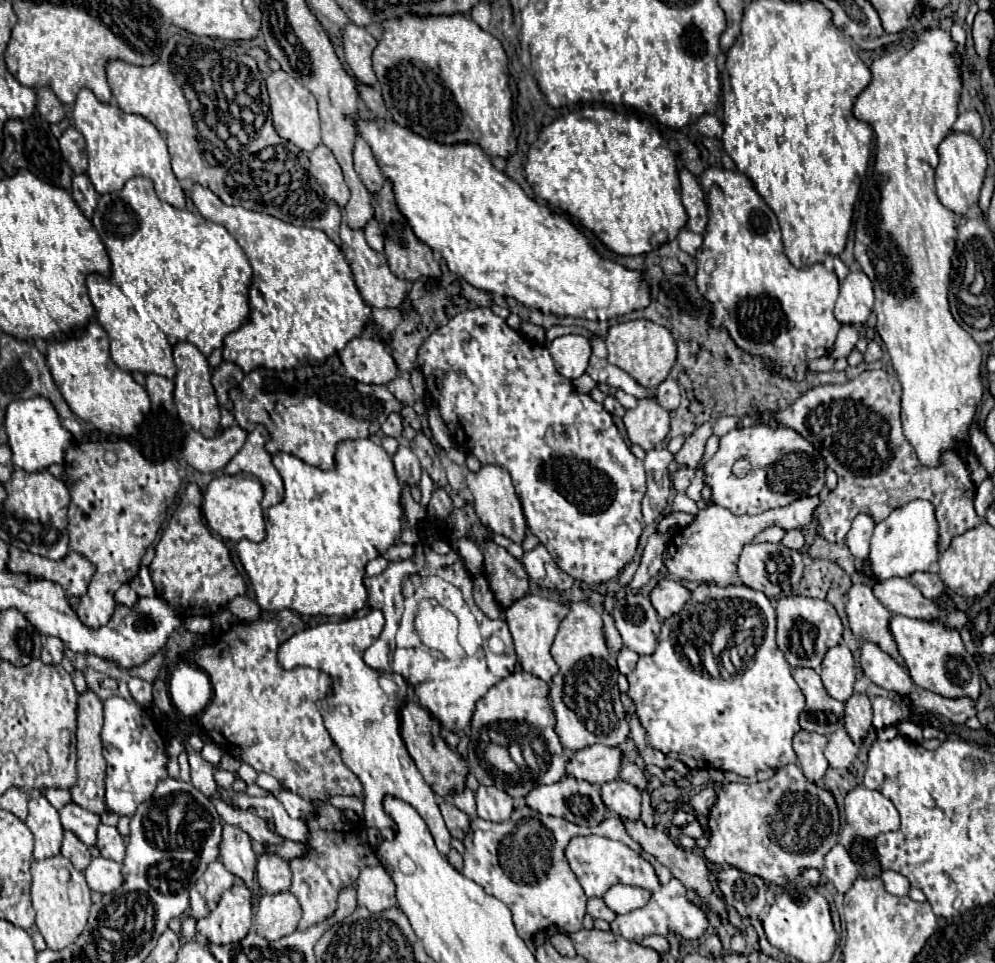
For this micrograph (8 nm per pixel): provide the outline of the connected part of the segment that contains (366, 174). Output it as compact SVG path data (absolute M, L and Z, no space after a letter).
M358 138L354 146L354 170L358 172L360 180L364 182L370 194L380 192L384 184L384 176L380 172L380 166L374 160L374 154L370 152L370 146L362 138Z

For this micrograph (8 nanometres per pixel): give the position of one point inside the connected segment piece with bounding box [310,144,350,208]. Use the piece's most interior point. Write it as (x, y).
(323, 166)

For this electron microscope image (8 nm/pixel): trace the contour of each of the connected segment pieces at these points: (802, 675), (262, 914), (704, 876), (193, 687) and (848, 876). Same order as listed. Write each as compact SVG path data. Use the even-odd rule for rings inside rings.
M792 668L792 676L806 696L806 708L800 714L800 726L808 732L832 734L844 726L844 704L834 700L822 686L812 668Z
M290 892L260 896L254 918L256 932L266 940L280 940L296 930L300 916L300 904Z
M622 820L622 822L624 822L624 828L626 828L628 836L630 836L632 840L636 840L636 842L644 848L644 852L656 856L656 858L672 872L672 876L678 878L686 888L694 888L694 890L698 892L698 896L702 898L702 902L710 908L710 912L714 912L714 914L726 918L726 906L724 906L724 902L712 892L712 886L710 886L710 882L708 882L708 866L706 866L706 858L704 858L704 856L700 856L700 854L696 854L696 852L692 852L692 850L684 850L684 848L678 846L664 830L660 830L660 828L656 828L656 826L646 828L640 820L634 820L634 822Z
M180 662L170 676L170 696L182 716L196 716L210 702L210 680L194 664Z
M838 844L826 854L826 862L824 862L822 874L828 878L830 884L834 884L834 888L840 894L844 894L854 884L854 880L858 876L858 870L856 870L856 864L852 862L847 849L842 844Z

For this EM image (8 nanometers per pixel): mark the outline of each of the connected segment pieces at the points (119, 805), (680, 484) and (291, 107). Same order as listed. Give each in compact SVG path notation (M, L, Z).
M112 696L104 702L104 758L106 758L106 806L120 816L132 816L144 800L148 800L158 780L168 778L166 744L156 732L154 720L136 702Z
M680 468L680 470L674 474L674 488L676 488L678 492L684 492L684 490L690 486L692 478L694 478L694 470L692 470L692 468Z
M278 70L272 72L266 78L266 88L270 96L270 112L274 118L276 132L284 138L296 144L304 152L312 152L320 144L320 120L318 120L318 108L316 100L310 90L306 90L302 84L298 84L290 74Z

